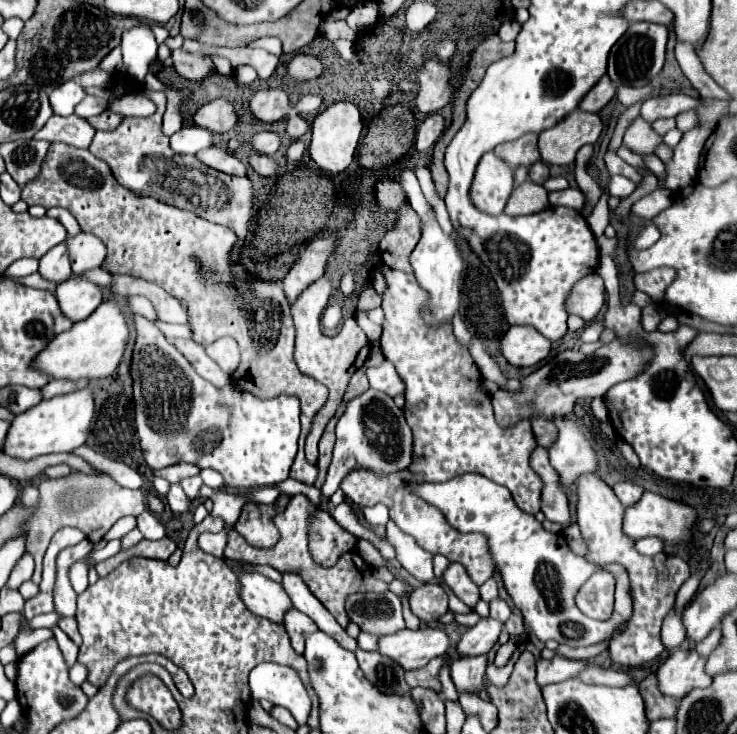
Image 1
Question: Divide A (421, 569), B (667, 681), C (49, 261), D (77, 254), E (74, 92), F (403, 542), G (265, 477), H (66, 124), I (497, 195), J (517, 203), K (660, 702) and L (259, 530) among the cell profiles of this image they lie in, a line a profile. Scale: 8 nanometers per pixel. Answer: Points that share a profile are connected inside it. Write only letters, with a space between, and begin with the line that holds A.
A F
B
C
D
E
G
H
I
J
K
L

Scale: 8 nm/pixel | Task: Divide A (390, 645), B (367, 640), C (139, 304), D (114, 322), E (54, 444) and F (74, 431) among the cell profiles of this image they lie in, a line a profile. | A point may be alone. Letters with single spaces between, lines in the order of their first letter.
A
B
C
D
E F

